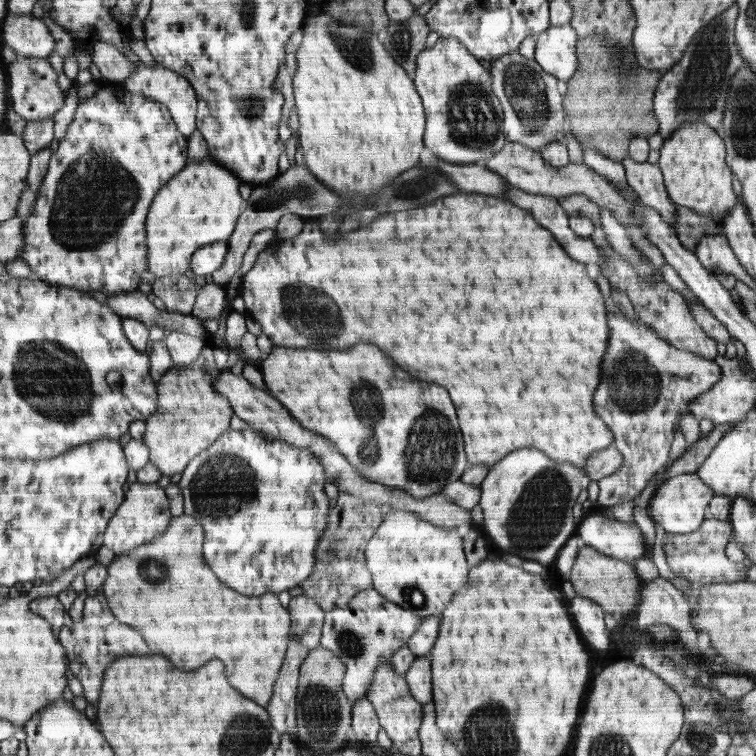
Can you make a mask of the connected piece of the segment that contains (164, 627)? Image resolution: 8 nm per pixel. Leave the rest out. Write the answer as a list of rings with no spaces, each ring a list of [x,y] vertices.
[[[181,515],[178,518],[174,518],[171,521],[169,528],[165,531],[164,535],[161,535],[158,539],[148,542],[148,544],[142,544],[138,549],[132,550],[130,553],[116,555],[114,561],[107,567],[107,576],[104,580],[104,584],[100,589],[109,602],[110,609],[117,615],[118,620],[122,623],[129,624],[138,632],[141,632],[143,638],[146,639],[149,648],[154,646],[154,654],[162,654],[166,658],[170,658],[174,662],[174,666],[178,668],[200,668],[204,666],[208,660],[222,660],[226,662],[226,666],[230,666],[230,682],[234,682],[234,686],[238,686],[238,690],[242,690],[242,694],[246,694],[246,698],[253,699],[254,702],[261,704],[263,707],[268,706],[272,694],[274,694],[274,684],[278,680],[278,674],[280,674],[280,668],[284,664],[284,656],[288,650],[288,643],[290,640],[290,628],[292,622],[292,614],[290,614],[288,608],[284,608],[278,600],[277,593],[266,593],[262,596],[244,596],[244,594],[238,594],[236,590],[224,586],[224,582],[218,580],[217,574],[212,572],[212,568],[207,563],[204,556],[204,542],[205,532],[204,528],[198,523],[198,519],[189,515]]]

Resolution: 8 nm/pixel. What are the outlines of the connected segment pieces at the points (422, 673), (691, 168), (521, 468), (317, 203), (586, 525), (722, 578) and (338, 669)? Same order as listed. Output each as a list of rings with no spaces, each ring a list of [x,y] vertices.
[[[430,655],[415,657],[405,674],[409,690],[418,702],[433,700],[432,658]]]
[[[704,122],[680,124],[660,150],[659,167],[666,191],[675,204],[686,206],[699,215],[721,222],[736,206],[732,172],[726,164],[726,146],[720,134]]]
[[[516,450],[514,454],[498,461],[496,465],[489,467],[486,478],[481,482],[481,499],[479,502],[484,512],[484,523],[481,531],[490,542],[491,548],[502,548],[513,556],[520,556],[526,560],[542,560],[542,558],[554,558],[569,542],[570,536],[576,530],[574,518],[572,518],[572,506],[576,504],[576,498],[582,490],[588,489],[592,479],[580,468],[576,468],[569,462],[556,462],[546,456],[540,450]]]
[[[294,164],[284,174],[278,174],[274,182],[268,182],[264,186],[253,186],[251,195],[246,200],[246,210],[242,212],[242,216],[238,219],[238,226],[228,240],[229,252],[226,254],[225,264],[216,275],[209,277],[209,282],[226,287],[231,277],[242,266],[242,256],[246,254],[254,234],[259,230],[276,229],[278,221],[284,214],[298,214],[304,219],[316,220],[314,216],[334,212],[338,206],[340,206],[338,194],[326,188],[305,165]]]
[[[581,516],[578,538],[582,545],[618,561],[636,564],[648,556],[645,538],[637,525],[610,520],[607,516]]]
[[[709,517],[702,522],[701,529],[689,533],[687,536],[682,534],[672,535],[670,533],[665,535],[663,548],[666,561],[673,573],[690,581],[690,590],[692,590],[688,594],[690,604],[696,604],[696,596],[700,595],[698,590],[702,590],[702,586],[706,584],[746,580],[748,568],[742,563],[733,562],[725,554],[726,545],[733,537],[733,526],[728,520],[718,521],[713,517]]]
[[[321,644],[309,651],[300,667],[295,734],[314,753],[328,754],[347,748],[352,731],[353,707],[344,691],[344,678],[345,663],[341,657]]]

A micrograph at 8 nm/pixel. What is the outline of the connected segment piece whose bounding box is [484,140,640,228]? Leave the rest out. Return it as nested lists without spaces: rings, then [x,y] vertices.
[[[506,140],[504,149],[496,156],[488,158],[484,166],[492,172],[498,173],[514,187],[520,187],[520,189],[530,194],[557,198],[570,196],[570,194],[582,194],[598,203],[599,207],[608,208],[622,226],[638,226],[640,228],[638,219],[636,219],[636,213],[634,213],[634,201],[626,199],[616,185],[612,185],[604,175],[596,173],[586,163],[569,162],[560,168],[554,167],[554,165],[546,162],[538,151],[531,150],[529,147],[517,143],[510,143]]]

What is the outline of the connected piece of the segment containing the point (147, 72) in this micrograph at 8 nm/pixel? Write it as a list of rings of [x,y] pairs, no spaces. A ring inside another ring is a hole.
[[[142,62],[136,63],[136,73],[124,82],[121,87],[127,89],[132,94],[142,95],[148,99],[153,99],[154,102],[161,102],[164,106],[169,108],[174,122],[178,125],[178,130],[182,131],[187,137],[196,130],[196,95],[193,86],[184,76],[163,68],[161,65],[154,67],[146,66]]]

